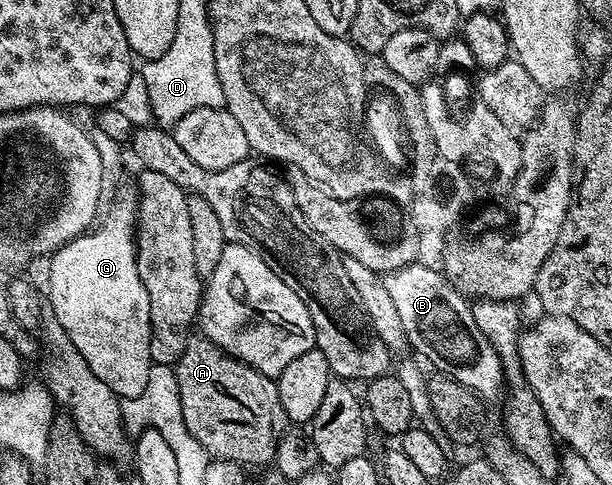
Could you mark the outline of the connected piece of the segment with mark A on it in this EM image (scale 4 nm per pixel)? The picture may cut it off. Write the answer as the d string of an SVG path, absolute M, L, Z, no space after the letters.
M201 333L191 334L188 345L184 345L180 361L173 364L173 369L176 385L180 389L180 409L184 413L184 423L188 425L188 433L200 441L207 456L230 459L233 463L243 465L273 464L280 437L288 429L288 420L284 405L280 405L278 384L271 376L260 373L247 363L241 363Z

